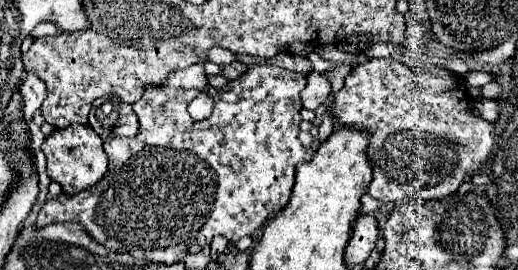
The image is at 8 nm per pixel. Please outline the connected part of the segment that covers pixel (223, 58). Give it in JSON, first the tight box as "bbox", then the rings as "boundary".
{"bbox":[206,46,236,64],"boundary":[[[220,46],[208,48],[208,50],[206,50],[206,56],[208,56],[208,60],[214,62],[214,64],[226,64],[226,62],[234,62],[234,60],[236,60],[236,56],[234,56],[230,50],[220,48]]]}

